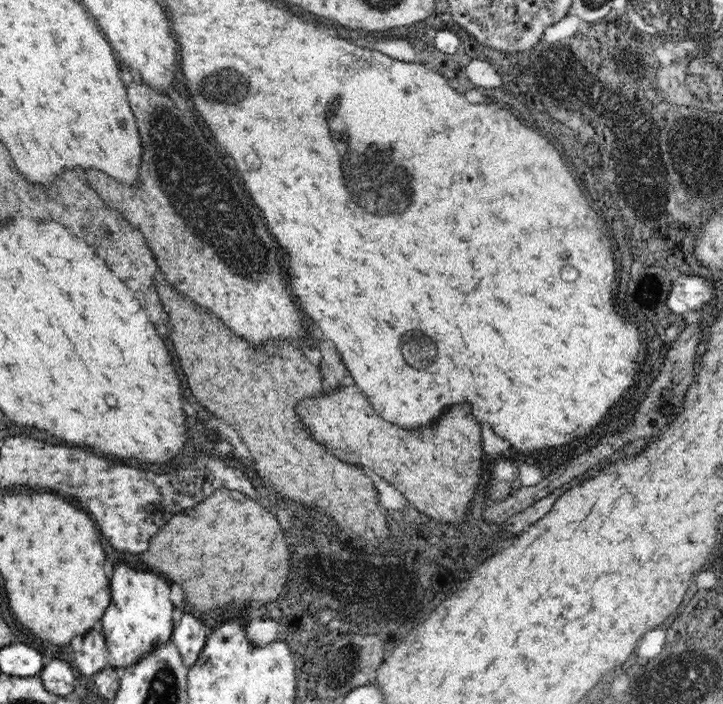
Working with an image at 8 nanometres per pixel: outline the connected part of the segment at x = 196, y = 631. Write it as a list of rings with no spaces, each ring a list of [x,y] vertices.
[[[185,611],[180,618],[180,622],[178,622],[178,626],[173,628],[171,642],[180,651],[182,659],[184,659],[184,664],[188,668],[201,655],[206,637],[208,637],[206,634],[208,634],[208,628],[203,625],[202,620]]]

